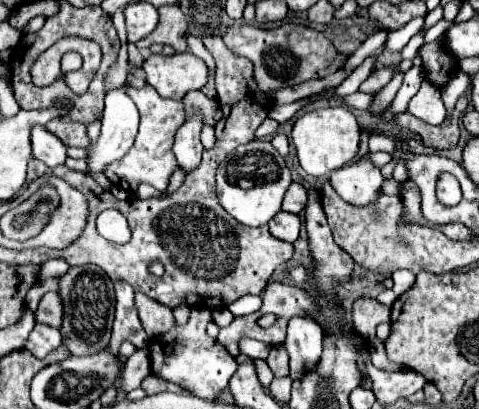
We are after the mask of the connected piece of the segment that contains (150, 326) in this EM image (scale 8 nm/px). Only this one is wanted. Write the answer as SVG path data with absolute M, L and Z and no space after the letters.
M136 294L136 306L140 322L148 334L148 338L156 338L156 334L166 334L174 326L172 310L166 306L160 306L158 302L152 302L144 294Z

